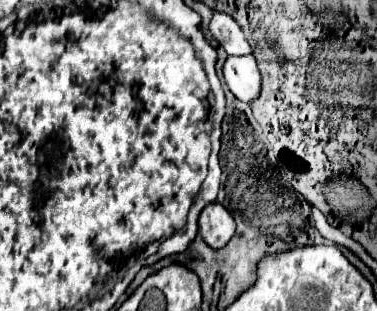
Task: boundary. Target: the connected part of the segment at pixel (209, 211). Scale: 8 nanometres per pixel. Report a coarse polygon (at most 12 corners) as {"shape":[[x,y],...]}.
{"shape":[[210,204],[200,214],[200,236],[222,248],[234,236],[234,218]]}

